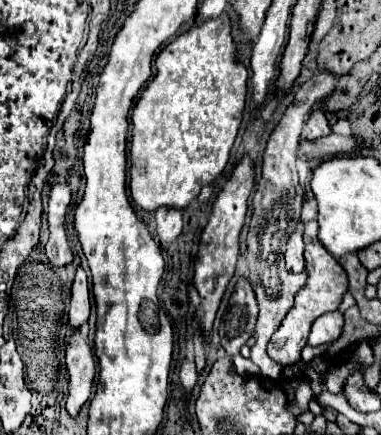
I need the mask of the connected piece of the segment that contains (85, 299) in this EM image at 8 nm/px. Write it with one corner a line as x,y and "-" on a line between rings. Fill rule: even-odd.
83,268
77,270
75,280
73,280
73,288
71,288
71,308
69,308
69,330
75,332
81,326
87,324
89,320
89,284
87,284
87,274

